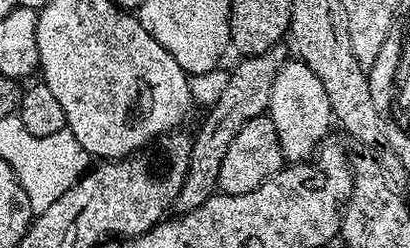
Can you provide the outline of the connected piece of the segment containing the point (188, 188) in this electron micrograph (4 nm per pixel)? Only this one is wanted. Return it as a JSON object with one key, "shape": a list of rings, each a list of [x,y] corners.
{"shape":[[[278,44],[263,54],[242,57],[239,60],[240,63],[234,68],[209,115],[206,116],[199,134],[194,135],[192,165],[188,168],[187,180],[184,181],[183,188],[180,189],[179,196],[174,202],[176,213],[193,211],[216,193],[221,162],[233,138],[249,119],[262,116],[269,109],[275,76],[289,60],[288,47],[284,46],[286,45]]]}

